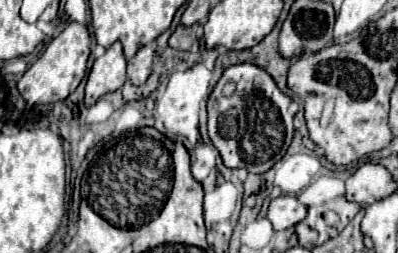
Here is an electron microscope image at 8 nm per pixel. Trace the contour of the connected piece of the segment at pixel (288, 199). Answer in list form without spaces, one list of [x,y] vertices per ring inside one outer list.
[[[283,195],[273,199],[267,211],[267,217],[273,223],[275,231],[283,231],[297,225],[299,221],[305,219],[305,215],[307,207],[295,195]]]

